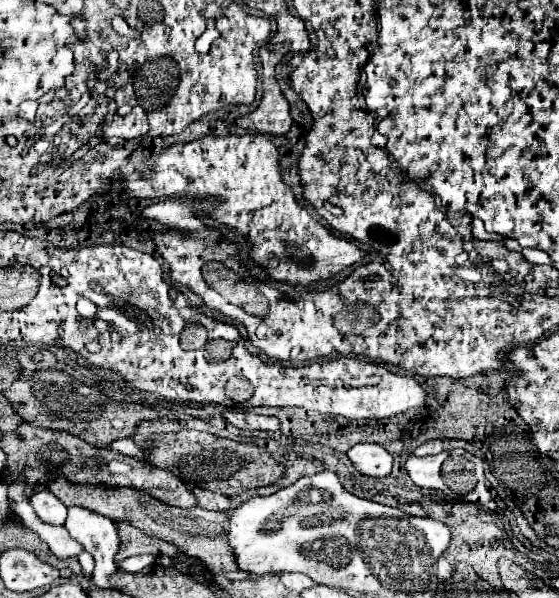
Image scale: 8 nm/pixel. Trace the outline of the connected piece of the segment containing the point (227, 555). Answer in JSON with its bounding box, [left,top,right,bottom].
[49,477,251,581]

